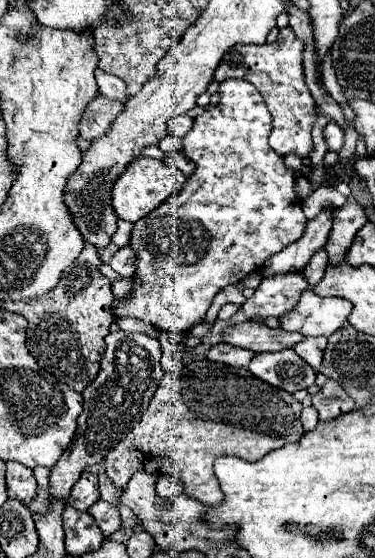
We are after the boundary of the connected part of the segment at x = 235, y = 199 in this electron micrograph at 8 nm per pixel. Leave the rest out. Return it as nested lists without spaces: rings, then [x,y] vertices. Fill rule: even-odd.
[[[236,78],[220,82],[218,92],[220,102],[196,116],[192,130],[182,140],[184,158],[196,164],[194,174],[186,178],[178,194],[134,224],[130,244],[138,254],[138,270],[134,274],[132,298],[118,302],[118,306],[114,302],[114,314],[134,316],[174,338],[202,322],[222,288],[238,284],[248,274],[260,270],[266,258],[296,242],[306,228],[306,216],[294,192],[296,174],[284,166],[282,156],[268,144],[272,118],[262,96],[250,82]]]

